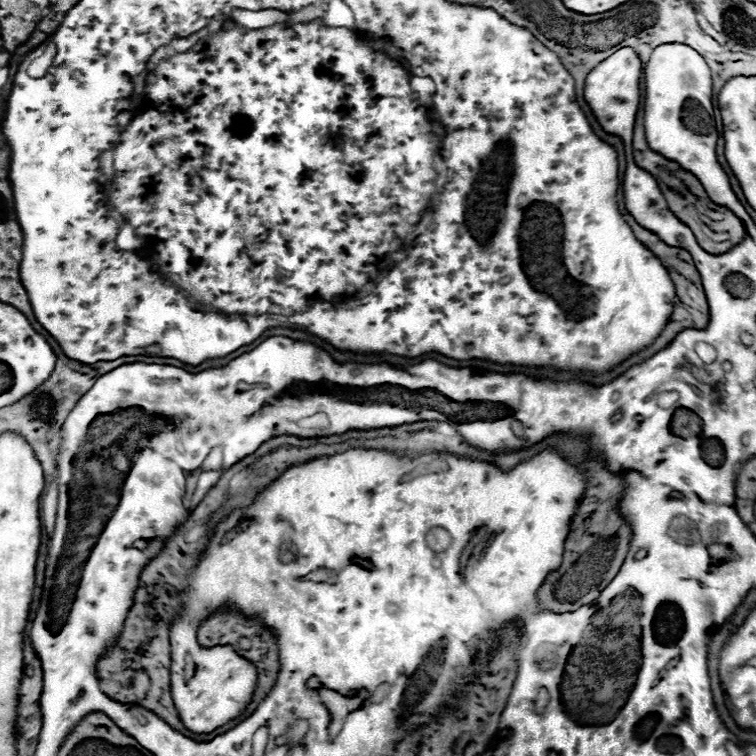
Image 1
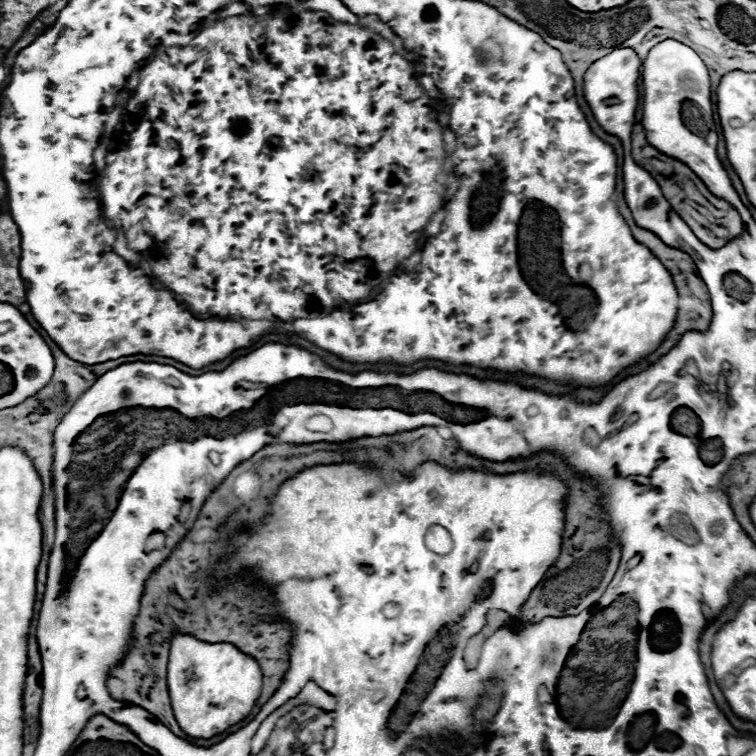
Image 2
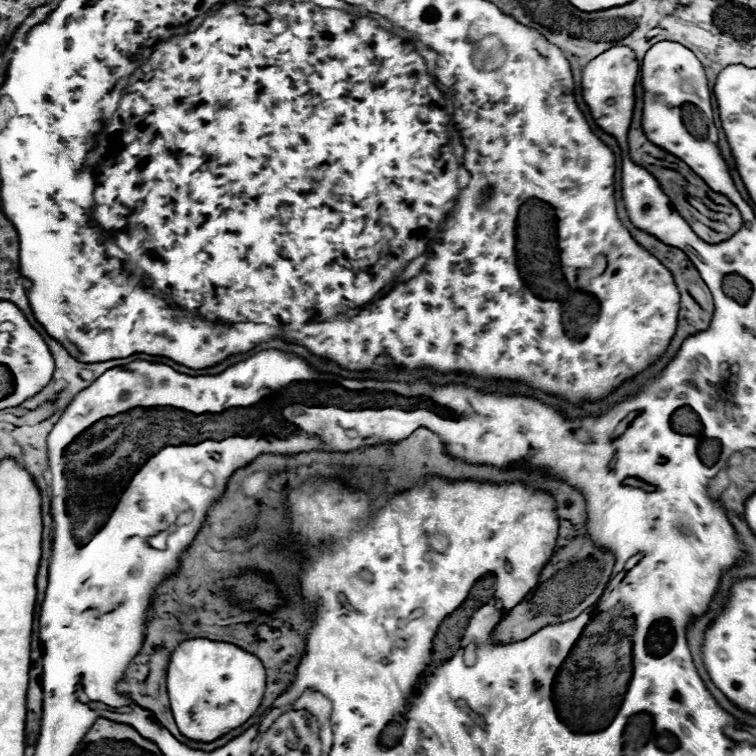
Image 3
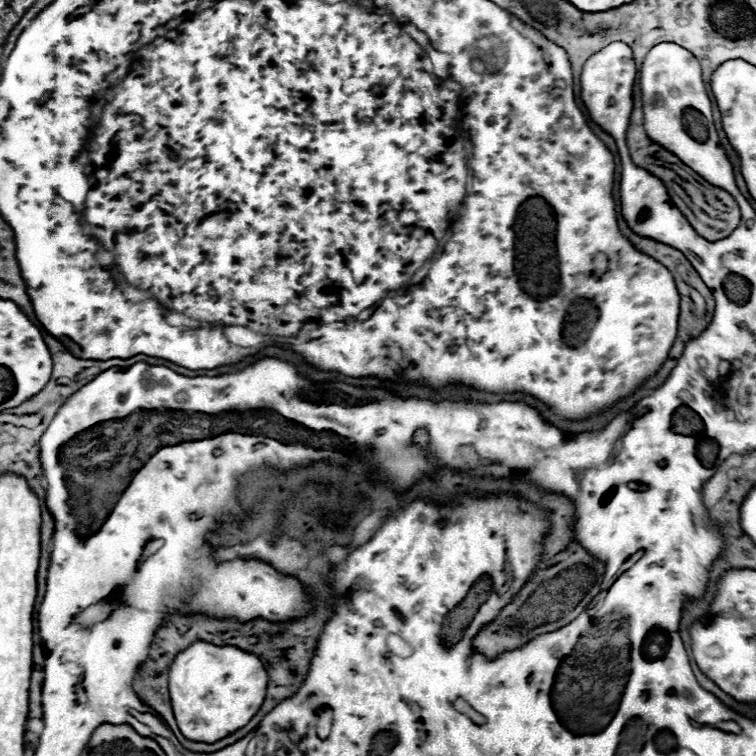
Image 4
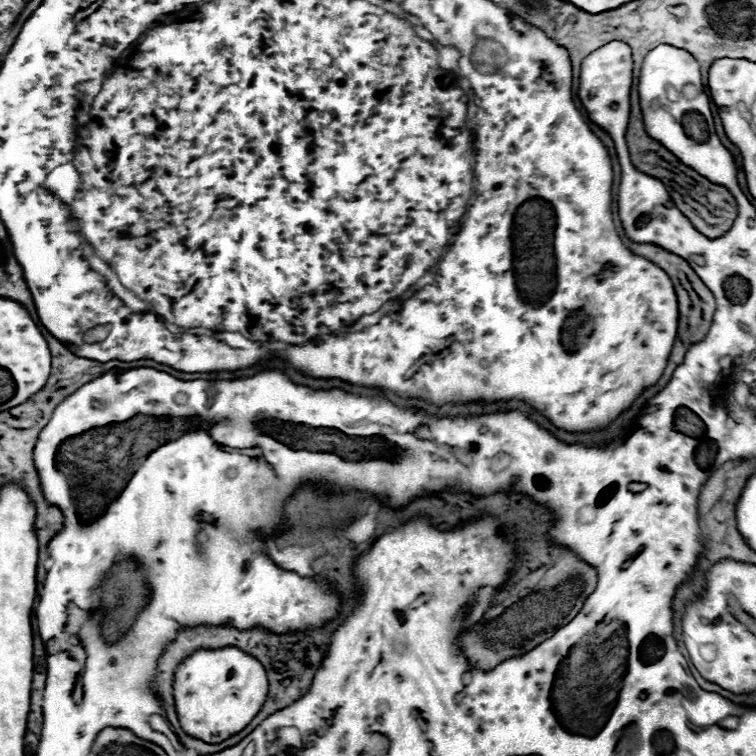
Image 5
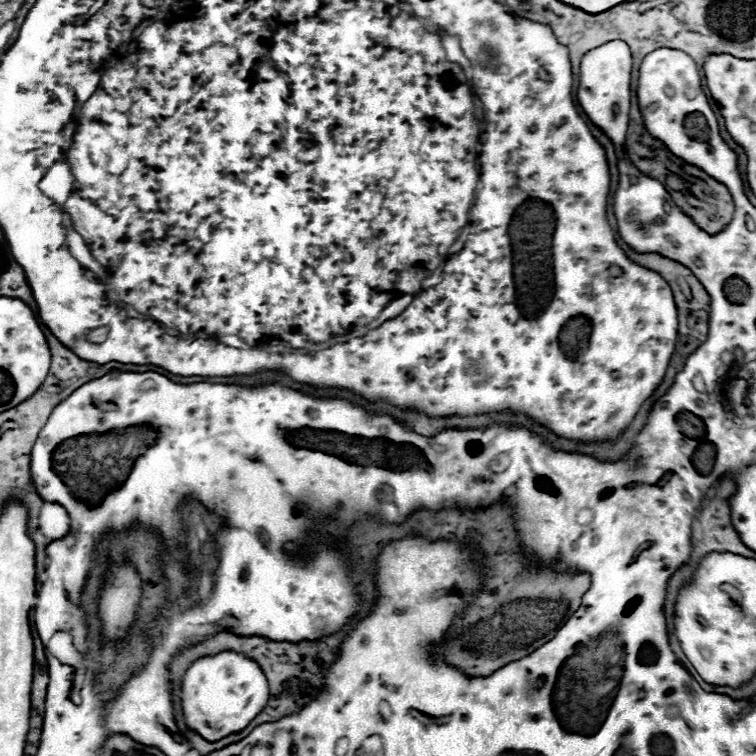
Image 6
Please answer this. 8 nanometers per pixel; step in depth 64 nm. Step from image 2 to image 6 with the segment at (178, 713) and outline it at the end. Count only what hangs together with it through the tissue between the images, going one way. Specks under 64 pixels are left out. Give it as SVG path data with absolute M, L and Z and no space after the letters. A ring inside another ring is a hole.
M220 652L196 660L182 682L182 710L186 724L210 742L244 730L250 720L262 712L266 702L266 676L262 676L262 670L258 670L254 660L246 660L246 656L236 656L234 652Z

